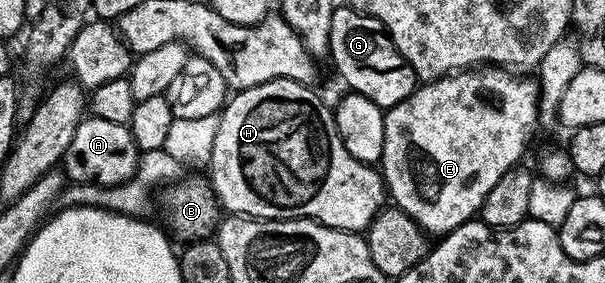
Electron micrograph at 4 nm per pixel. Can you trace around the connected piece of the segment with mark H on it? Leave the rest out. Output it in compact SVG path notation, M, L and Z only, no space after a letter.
M273 80L272 82L264 82L260 86L235 91L227 99L218 116L218 129L208 163L208 170L210 170L210 172L208 171L208 179L214 186L214 194L218 198L219 205L227 213L252 216L256 220L316 220L329 228L339 228L342 232L361 233L370 227L370 224L374 221L374 215L382 211L387 203L388 193L381 171L373 164L365 164L356 158L352 158L352 154L348 154L348 150L344 150L344 142L334 125L334 113L331 105L329 103L326 105L313 92L314 90L313 87L295 80Z

